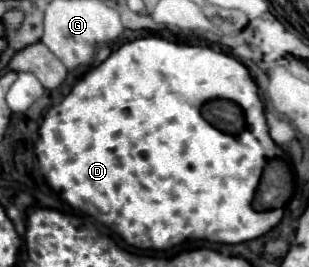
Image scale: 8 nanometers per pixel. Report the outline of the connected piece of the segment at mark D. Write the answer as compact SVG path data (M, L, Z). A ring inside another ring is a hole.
M151 34L139 40L133 40L133 42L127 42L123 44L119 50L115 50L103 64L99 64L97 68L93 68L85 75L83 75L75 86L71 90L71 94L57 106L49 108L45 118L43 118L43 124L39 128L39 140L35 144L35 156L39 160L39 166L41 172L46 181L49 182L49 186L69 206L73 206L75 210L79 212L85 212L85 214L91 214L88 218L92 218L92 223L96 223L96 229L98 229L98 220L107 224L111 230L113 230L113 224L115 224L115 232L131 246L135 248L141 248L141 250L171 250L179 244L183 244L185 240L209 240L209 242L221 242L221 244L239 244L239 242L247 242L247 240L253 240L253 238L259 238L263 236L267 230L271 230L273 226L277 226L277 222L281 220L283 216L283 210L269 210L269 212L255 212L251 202L253 202L253 192L259 184L259 178L261 178L261 172L263 172L263 166L267 160L279 156L281 150L275 146L275 142L271 140L269 132L267 132L267 121L265 117L264 104L261 104L259 100L259 94L257 94L257 86L253 82L253 78L249 76L247 68L227 56L227 54L221 54L221 52L215 52L211 48L201 48L199 45L186 45L181 43L169 42L160 36ZM215 98L222 98L237 102L243 112L245 112L245 122L247 122L247 132L239 134L237 138L235 136L227 136L227 134L221 134L219 130L215 130L203 116L201 116L201 106L209 100Z

